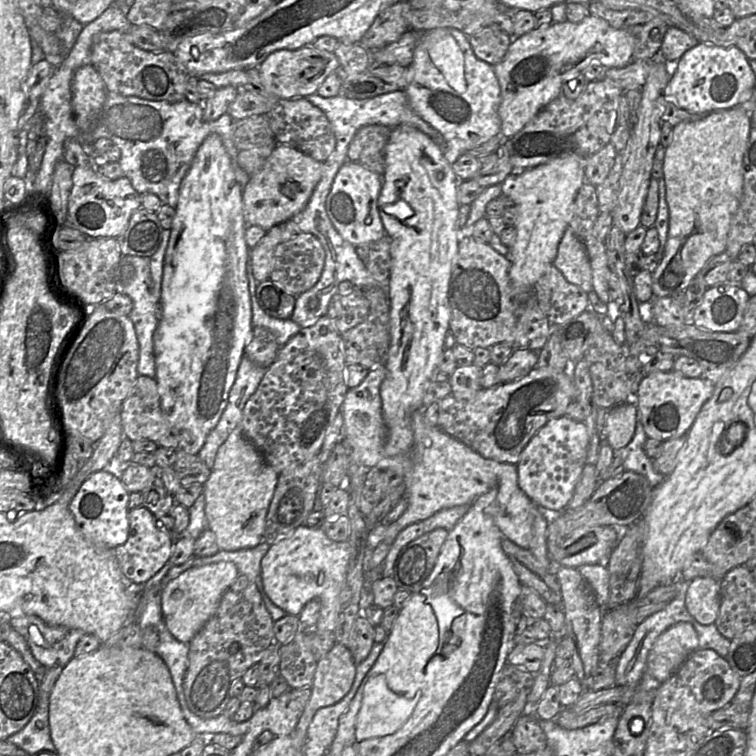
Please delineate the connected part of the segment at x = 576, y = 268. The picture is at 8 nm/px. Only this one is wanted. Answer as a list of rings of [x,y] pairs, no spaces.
[[[569,227],[558,245],[553,265],[568,282],[579,286],[586,293],[593,291],[592,269],[586,248]]]

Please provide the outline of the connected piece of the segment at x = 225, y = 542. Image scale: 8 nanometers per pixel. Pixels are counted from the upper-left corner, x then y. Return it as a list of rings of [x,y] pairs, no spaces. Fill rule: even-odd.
[[[240,423],[219,447],[210,476],[204,483],[205,515],[220,550],[253,548],[263,541],[266,517],[277,482],[278,474],[245,438]]]

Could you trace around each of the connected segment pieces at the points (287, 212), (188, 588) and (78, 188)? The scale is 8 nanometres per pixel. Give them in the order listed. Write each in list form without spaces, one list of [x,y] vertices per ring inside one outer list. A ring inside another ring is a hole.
[[[277,145],[263,167],[249,178],[243,189],[244,217],[248,225],[265,230],[292,219],[307,205],[322,177],[323,162],[289,145]]]
[[[217,562],[192,567],[168,582],[161,591],[161,612],[163,620],[173,637],[182,643],[190,643],[194,636],[216,613],[222,595],[239,575],[232,562]]]
[[[74,166],[66,222],[85,236],[118,238],[139,207],[141,207],[141,194],[133,188],[126,176],[111,180],[99,174],[94,166]]]

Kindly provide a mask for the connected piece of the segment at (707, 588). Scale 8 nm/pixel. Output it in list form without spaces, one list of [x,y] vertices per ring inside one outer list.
[[[700,576],[686,584],[686,608],[700,624],[712,624],[717,619],[720,608],[719,580],[714,577]]]

